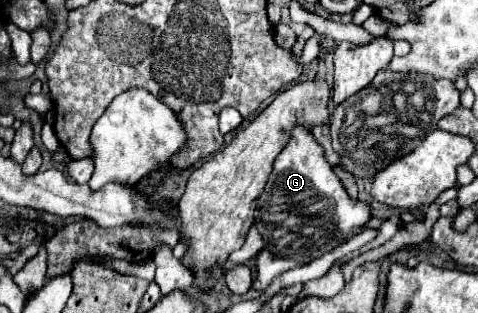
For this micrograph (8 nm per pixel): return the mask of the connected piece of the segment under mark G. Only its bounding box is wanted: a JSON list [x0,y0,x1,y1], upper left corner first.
[252,126,372,291]

